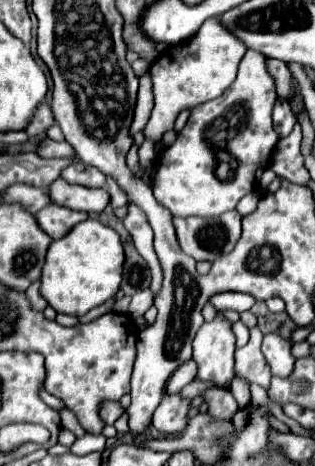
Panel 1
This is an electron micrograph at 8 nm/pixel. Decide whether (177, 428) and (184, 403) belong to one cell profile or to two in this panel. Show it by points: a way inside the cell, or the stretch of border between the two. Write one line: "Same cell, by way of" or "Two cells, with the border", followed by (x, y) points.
Same cell, by way of (179, 416)

